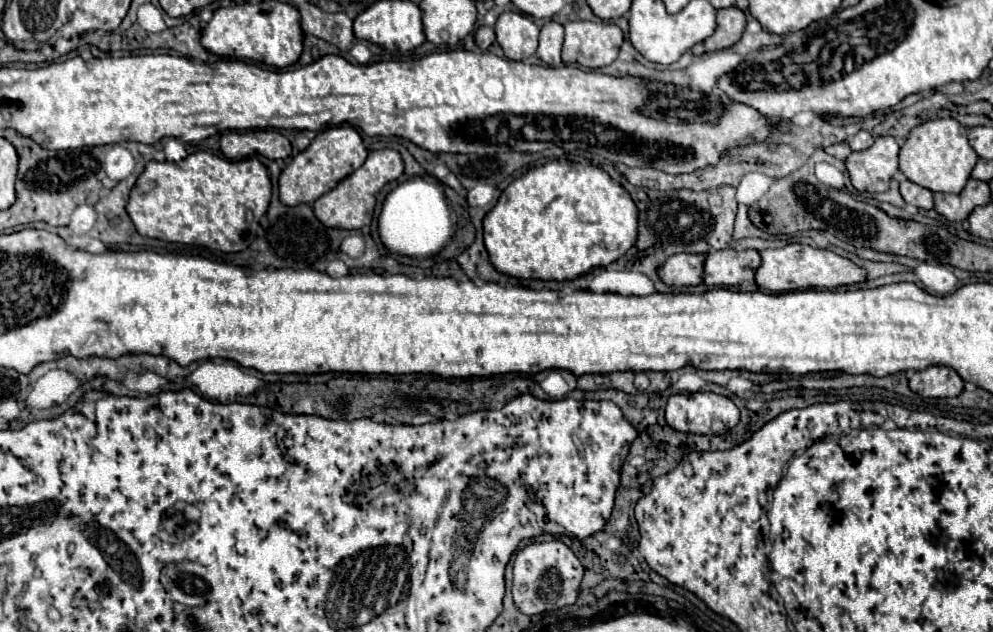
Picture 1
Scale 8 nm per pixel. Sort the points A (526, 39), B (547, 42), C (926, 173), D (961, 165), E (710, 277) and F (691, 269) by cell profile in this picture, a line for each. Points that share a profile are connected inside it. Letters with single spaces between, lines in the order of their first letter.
A
B
C D
E
F

